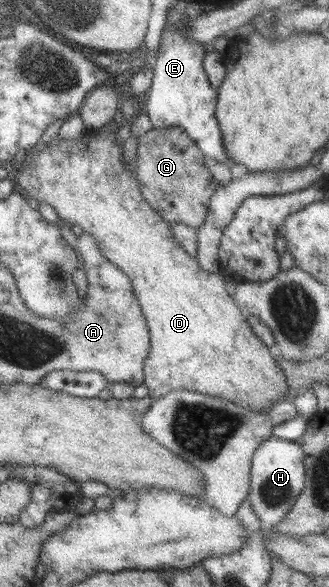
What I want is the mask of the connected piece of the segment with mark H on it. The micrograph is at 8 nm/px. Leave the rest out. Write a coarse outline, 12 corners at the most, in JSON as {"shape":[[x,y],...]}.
{"shape":[[273,435],[255,449],[247,494],[264,529],[304,486],[303,451]]}

